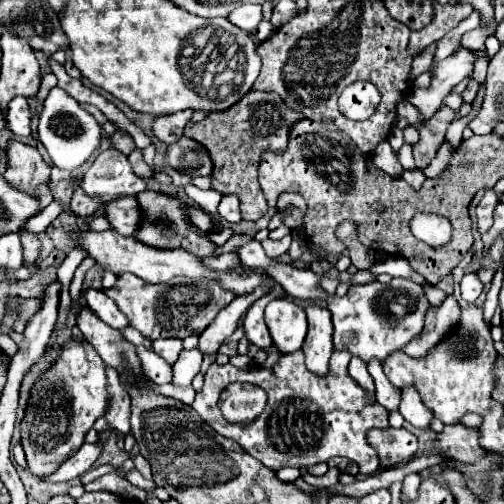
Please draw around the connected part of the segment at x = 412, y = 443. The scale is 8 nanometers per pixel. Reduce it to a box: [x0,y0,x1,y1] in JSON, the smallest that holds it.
[366,429,418,469]

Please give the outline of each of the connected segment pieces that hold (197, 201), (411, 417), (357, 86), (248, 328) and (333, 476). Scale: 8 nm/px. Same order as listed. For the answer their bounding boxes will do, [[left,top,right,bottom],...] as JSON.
[[184,185,222,213],[400,387,434,429],[338,81,380,121],[244,301,272,349],[302,467,340,487]]

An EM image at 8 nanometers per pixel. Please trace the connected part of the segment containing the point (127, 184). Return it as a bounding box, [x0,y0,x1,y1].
[82,149,146,205]

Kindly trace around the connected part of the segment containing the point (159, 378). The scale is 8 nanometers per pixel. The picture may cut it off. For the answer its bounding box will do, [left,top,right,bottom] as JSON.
[136,347,172,385]

